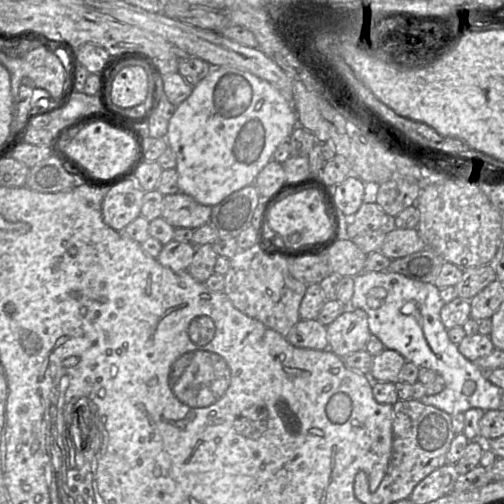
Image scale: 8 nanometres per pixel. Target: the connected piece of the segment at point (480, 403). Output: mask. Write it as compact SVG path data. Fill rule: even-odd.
M388 271L362 272L354 279L354 292L348 309L362 309L368 315L371 333L387 349L400 353L406 361L417 367L434 370L445 381L445 388L438 394L425 395L420 401L434 406L450 415L465 413L471 408L484 411L500 409L503 390L492 384L476 363L465 358L448 336L448 329L441 321L441 309L444 301L440 289L431 283L419 282L406 276ZM472 380L476 383L475 392L466 396L462 392L463 384Z

